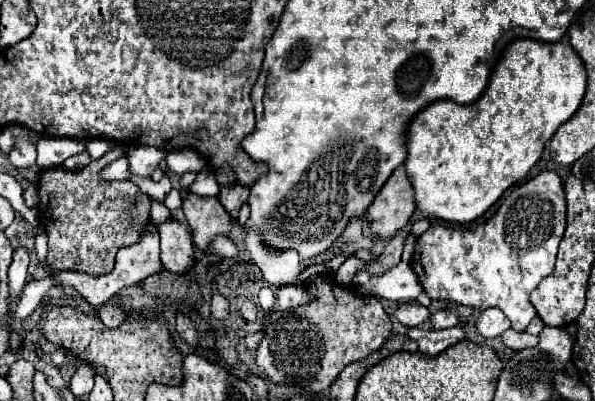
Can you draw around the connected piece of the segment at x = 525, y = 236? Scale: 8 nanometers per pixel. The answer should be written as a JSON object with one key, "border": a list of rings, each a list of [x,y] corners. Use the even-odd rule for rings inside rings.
{"border":[[[544,170],[536,178],[514,188],[504,198],[496,214],[478,228],[454,228],[442,222],[432,224],[416,240],[412,270],[416,272],[424,292],[432,300],[448,300],[462,306],[472,306],[476,310],[500,308],[512,320],[514,330],[524,330],[536,316],[536,310],[530,304],[530,292],[540,284],[542,278],[546,278],[554,270],[556,252],[564,228],[566,228],[566,196],[562,180],[556,172]]]}

